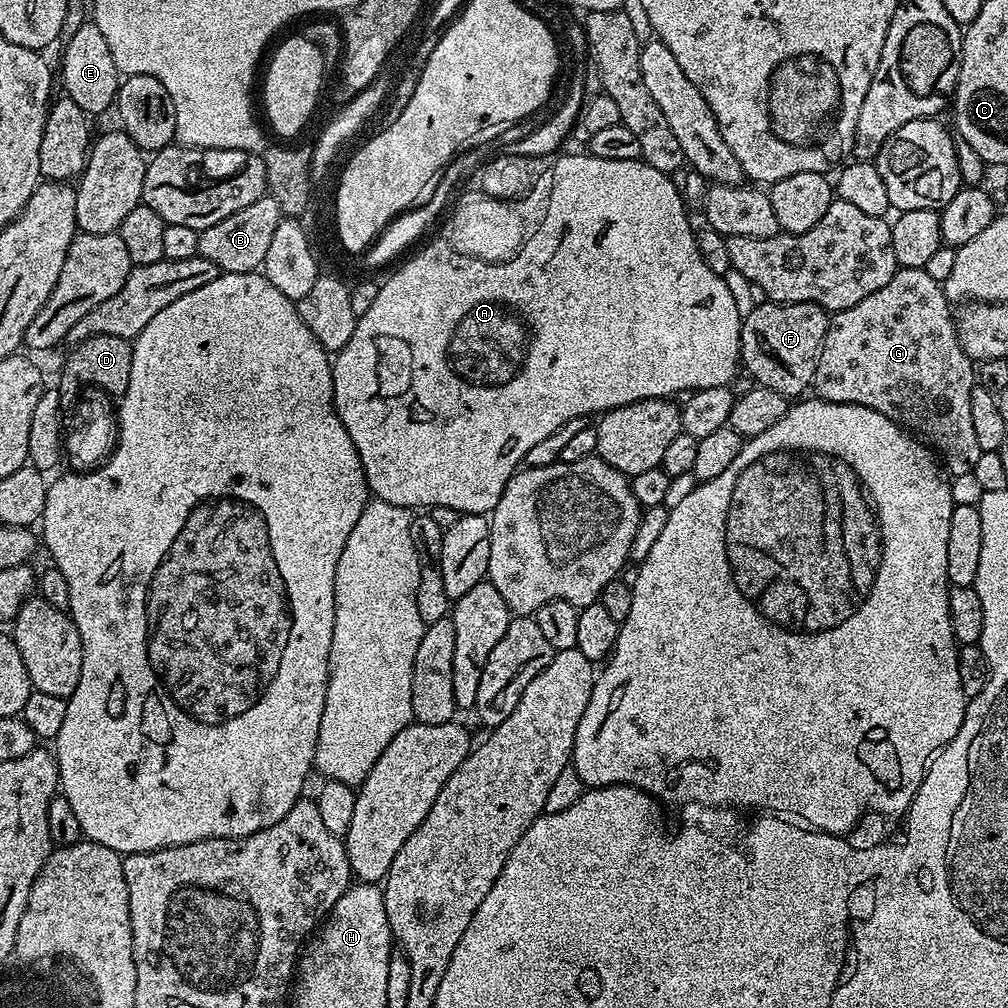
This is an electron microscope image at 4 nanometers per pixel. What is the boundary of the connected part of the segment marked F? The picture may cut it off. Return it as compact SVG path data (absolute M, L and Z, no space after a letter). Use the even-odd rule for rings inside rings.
M810 302L757 303L740 322L740 363L743 371L748 371L759 387L778 390L778 394L785 398L803 397L814 378L816 359L826 338L829 319L828 309Z

